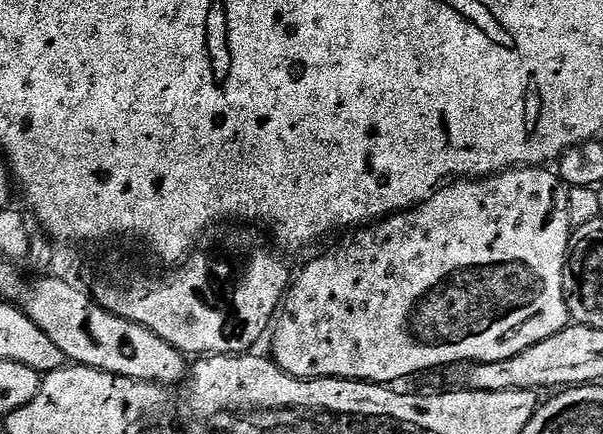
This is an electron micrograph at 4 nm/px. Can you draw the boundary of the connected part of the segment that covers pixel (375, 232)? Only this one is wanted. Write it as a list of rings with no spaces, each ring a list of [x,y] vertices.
[[[544,165],[535,167],[510,167],[506,171],[501,171],[494,175],[483,177],[464,177],[459,181],[449,182],[432,192],[429,199],[423,203],[417,203],[416,206],[408,208],[406,211],[398,211],[395,215],[389,215],[382,219],[369,222],[367,225],[361,225],[345,237],[341,243],[336,243],[329,249],[325,255],[320,255],[317,259],[312,259],[300,271],[300,276],[291,280],[290,286],[278,308],[278,314],[274,319],[274,326],[271,328],[272,352],[271,358],[286,373],[290,373],[299,379],[317,379],[318,377],[342,377],[343,379],[365,379],[375,383],[387,383],[389,385],[399,384],[399,379],[408,379],[411,375],[416,375],[419,371],[428,371],[431,367],[451,368],[457,363],[493,363],[494,361],[506,361],[518,353],[525,351],[530,345],[538,345],[538,341],[546,341],[546,337],[554,337],[563,327],[569,326],[570,316],[568,306],[566,305],[566,288],[564,288],[564,279],[566,283],[566,268],[568,266],[568,242],[572,240],[574,226],[571,223],[570,213],[568,212],[568,190],[562,182],[559,174],[555,170],[549,169]]]

